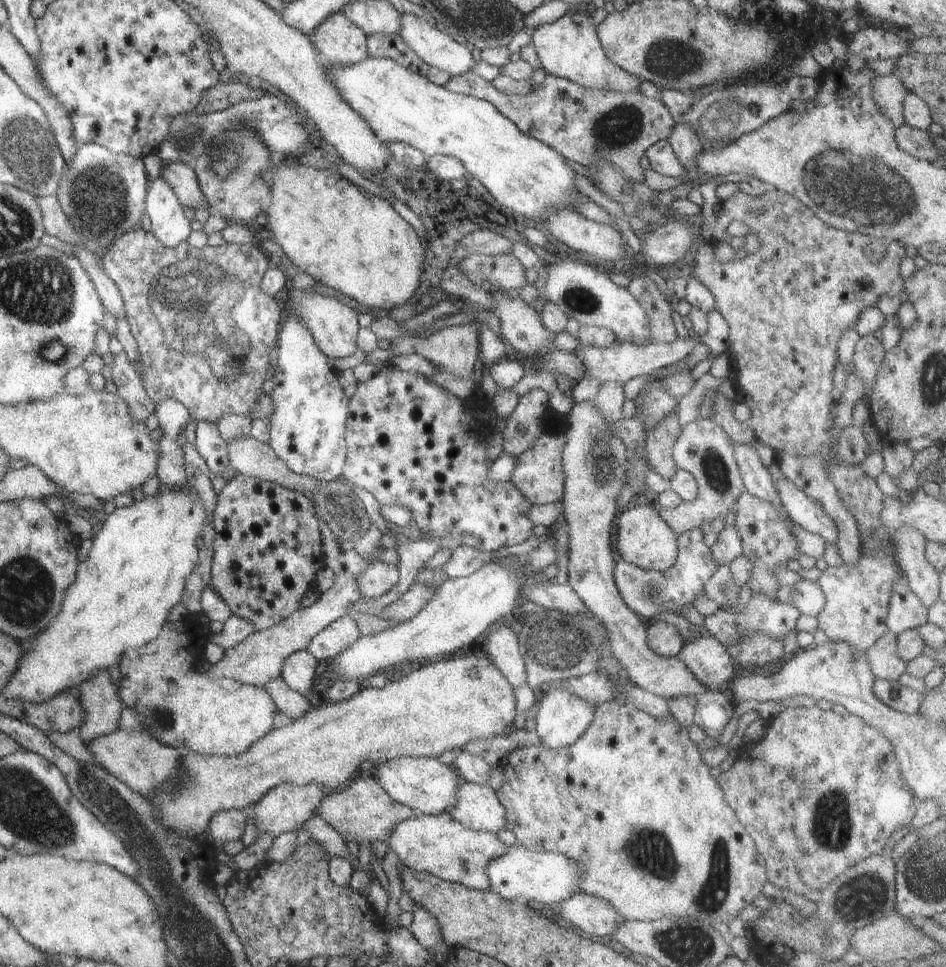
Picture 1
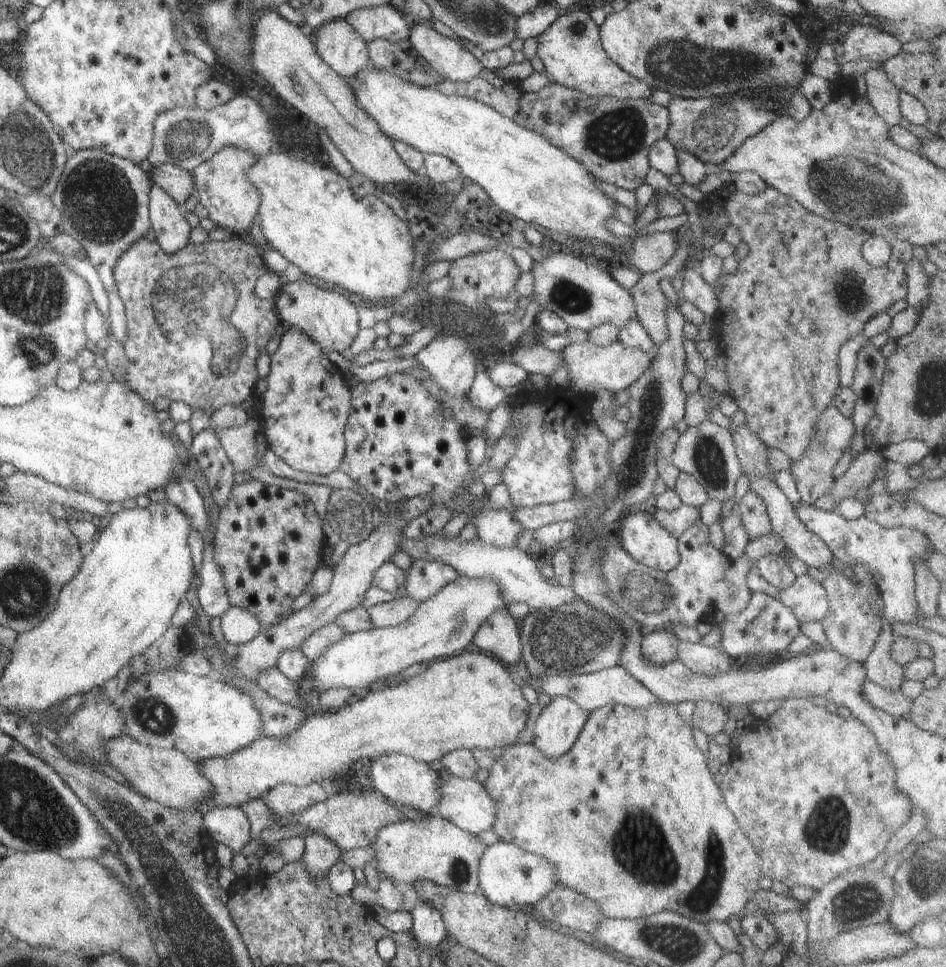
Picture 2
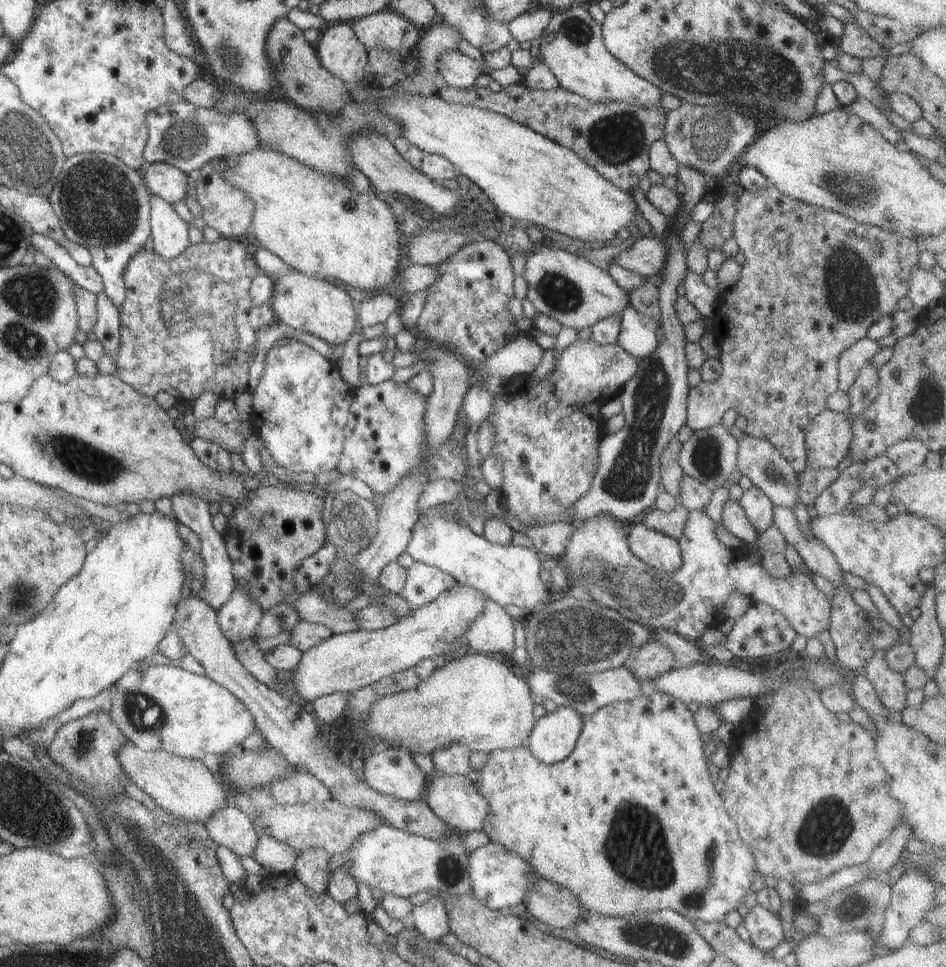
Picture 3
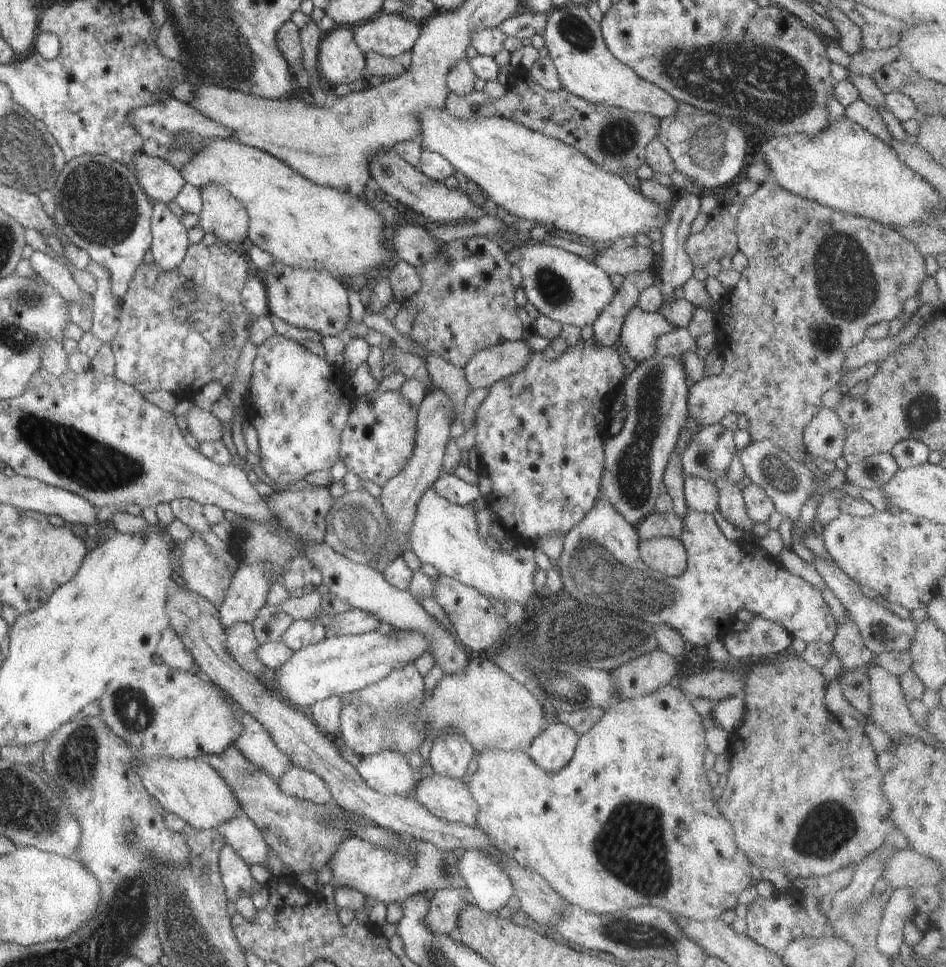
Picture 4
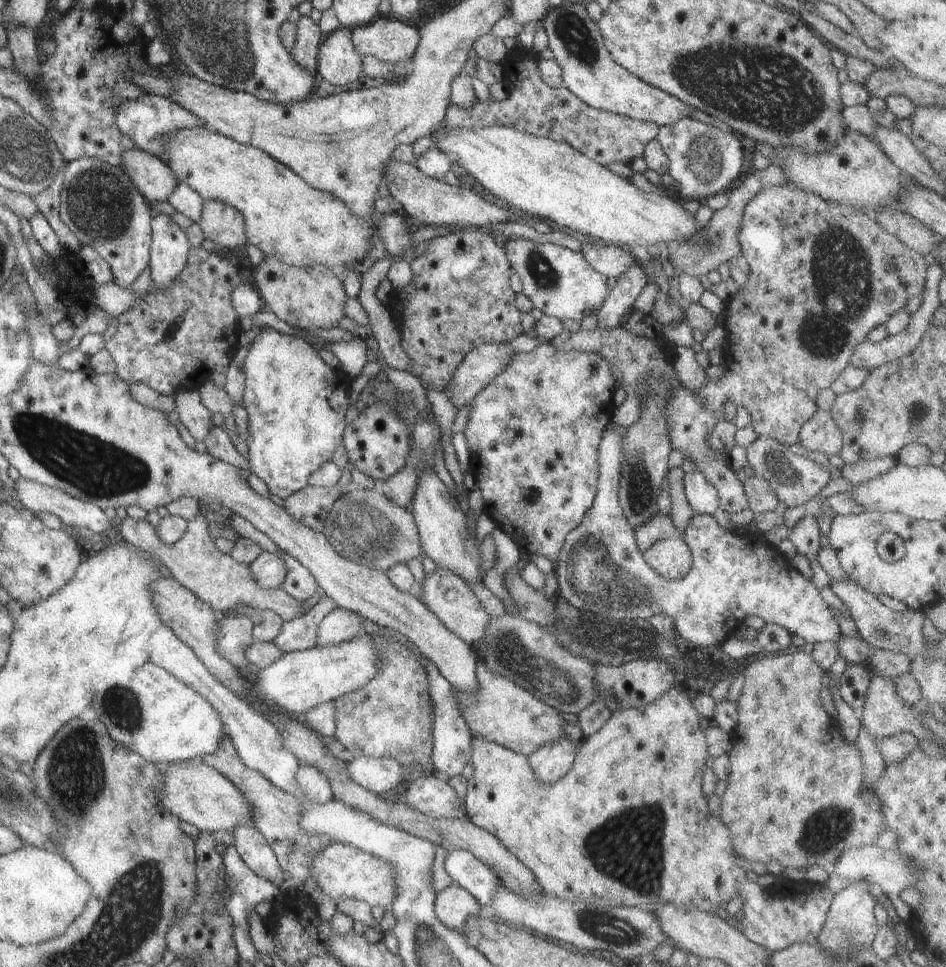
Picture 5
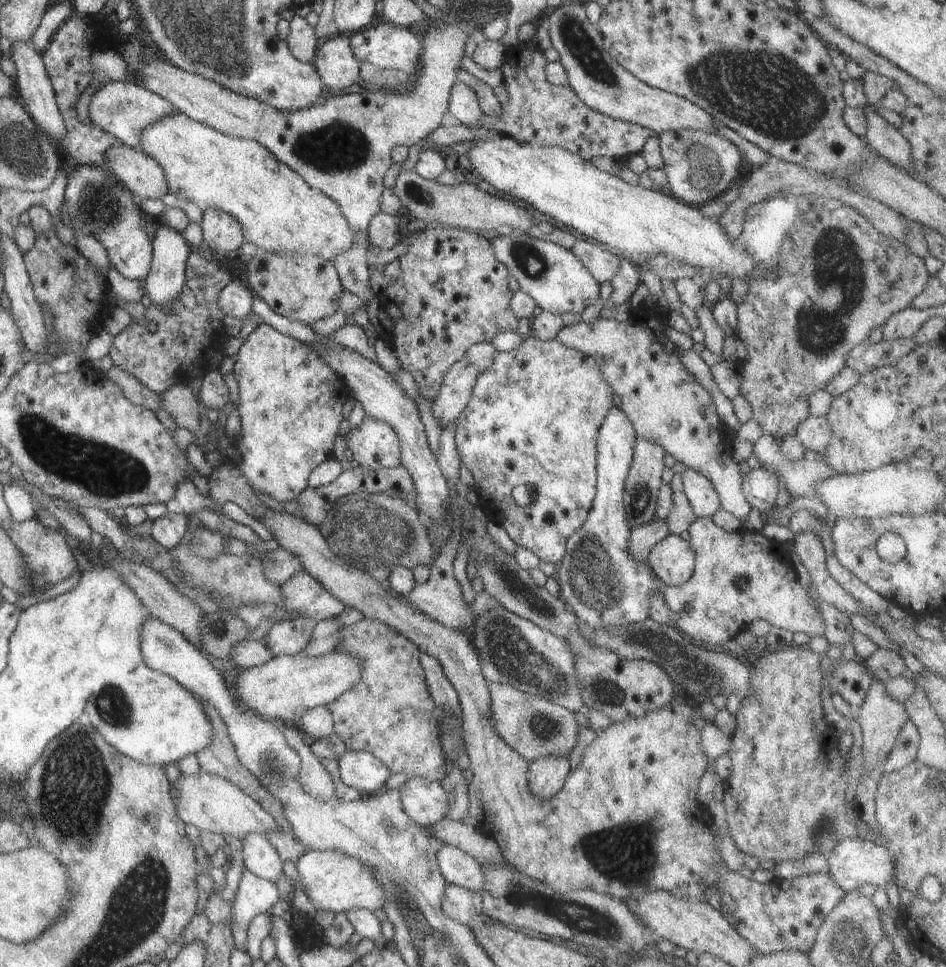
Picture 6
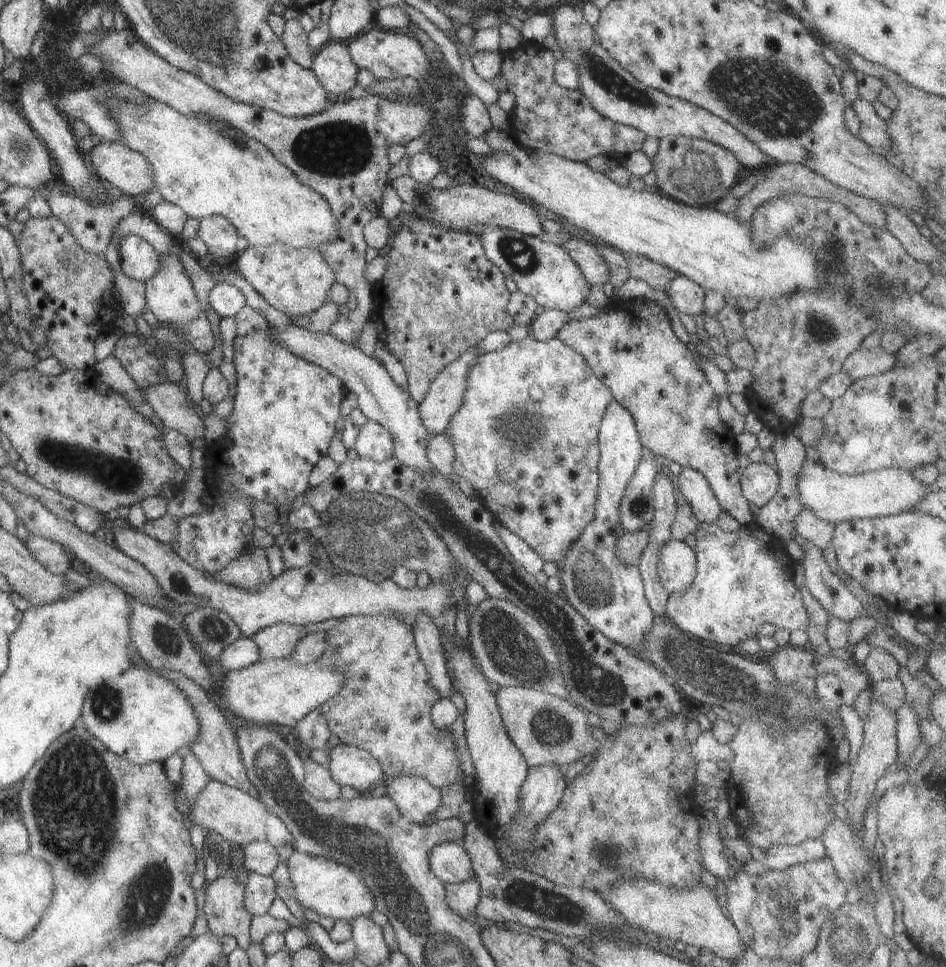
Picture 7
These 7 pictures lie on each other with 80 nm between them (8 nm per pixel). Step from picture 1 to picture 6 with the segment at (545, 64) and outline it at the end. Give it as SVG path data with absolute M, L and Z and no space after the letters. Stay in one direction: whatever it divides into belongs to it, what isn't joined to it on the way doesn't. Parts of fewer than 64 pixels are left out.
M562 3L549 10L544 23L552 42L552 47L560 55L560 64L567 74L570 87L588 108L608 115L614 120L622 119L650 129L654 135L678 129L698 129L717 133L713 119L699 106L675 94L651 87L624 70L603 47L600 31L586 17L584 4Z

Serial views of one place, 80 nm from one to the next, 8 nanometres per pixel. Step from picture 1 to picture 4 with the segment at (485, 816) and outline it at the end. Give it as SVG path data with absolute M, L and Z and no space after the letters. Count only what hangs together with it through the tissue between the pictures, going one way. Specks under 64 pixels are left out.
M433 773L422 779L413 794L428 812L441 819L476 827L479 806L466 783Z

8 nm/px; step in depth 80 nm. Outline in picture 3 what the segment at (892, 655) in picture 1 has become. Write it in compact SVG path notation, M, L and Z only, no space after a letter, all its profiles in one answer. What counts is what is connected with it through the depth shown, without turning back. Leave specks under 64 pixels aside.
M874 650L870 660L866 663L863 673L872 683L882 704L893 712L888 719L899 719L905 704L907 686L903 679L903 673L895 671L887 665L885 659L886 650Z

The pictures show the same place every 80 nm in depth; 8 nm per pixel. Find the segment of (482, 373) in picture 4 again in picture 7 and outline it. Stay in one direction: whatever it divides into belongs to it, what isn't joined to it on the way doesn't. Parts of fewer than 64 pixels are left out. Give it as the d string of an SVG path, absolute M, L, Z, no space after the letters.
M480 347L469 348L460 358L447 364L444 370L432 381L426 398L418 405L420 420L428 429L430 436L444 434L450 419L457 410L460 410L461 404L464 402L471 366L477 365L481 356L486 353Z

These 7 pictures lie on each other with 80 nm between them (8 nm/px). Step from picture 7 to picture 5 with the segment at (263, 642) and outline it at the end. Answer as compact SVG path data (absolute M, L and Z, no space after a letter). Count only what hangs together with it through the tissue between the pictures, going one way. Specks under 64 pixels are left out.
M322 596L315 606L301 617L284 621L273 643L283 654L311 649L317 644L317 634L322 619L338 608L332 598Z

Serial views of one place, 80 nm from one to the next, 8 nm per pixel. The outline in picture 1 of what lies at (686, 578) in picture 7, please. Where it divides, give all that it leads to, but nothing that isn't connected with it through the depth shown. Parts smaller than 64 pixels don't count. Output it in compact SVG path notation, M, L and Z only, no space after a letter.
M638 505L633 508L624 508L616 517L618 538L616 538L616 556L622 557L630 564L645 571L662 572L672 568L677 561L677 535L662 520L654 509L654 505Z

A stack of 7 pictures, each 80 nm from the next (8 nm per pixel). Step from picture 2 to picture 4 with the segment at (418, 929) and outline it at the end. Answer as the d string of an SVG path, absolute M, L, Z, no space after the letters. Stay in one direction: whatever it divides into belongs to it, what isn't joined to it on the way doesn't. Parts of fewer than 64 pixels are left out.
M466 887L437 890L429 900L429 910L423 925L431 933L457 937L457 918L470 903L475 904L475 900Z

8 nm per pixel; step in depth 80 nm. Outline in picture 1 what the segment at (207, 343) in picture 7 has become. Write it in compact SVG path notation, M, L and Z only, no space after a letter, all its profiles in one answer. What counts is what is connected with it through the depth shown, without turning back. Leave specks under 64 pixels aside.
M162 174L147 188L145 212L150 218L151 232L167 247L177 247L192 232L181 202Z

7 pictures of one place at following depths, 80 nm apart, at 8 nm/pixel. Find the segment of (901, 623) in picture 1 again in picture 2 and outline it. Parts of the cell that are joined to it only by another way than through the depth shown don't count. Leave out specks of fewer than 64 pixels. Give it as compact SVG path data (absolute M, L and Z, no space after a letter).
M802 502L799 506L793 507L804 526L826 543L833 556L847 565L849 573L852 570L850 562L862 562L868 567L883 596L885 609L882 615L885 620L890 624L911 624L914 618L921 620L921 614L916 614L919 608L915 599L913 564L916 561L925 562L927 559L925 542L928 540L924 535L904 527L881 527L865 515L855 520L847 520L839 512L826 512Z

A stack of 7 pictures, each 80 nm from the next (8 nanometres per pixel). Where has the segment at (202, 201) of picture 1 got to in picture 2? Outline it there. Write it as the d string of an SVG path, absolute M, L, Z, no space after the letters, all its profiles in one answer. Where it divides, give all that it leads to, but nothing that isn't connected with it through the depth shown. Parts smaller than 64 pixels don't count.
M172 163L160 164L150 175L152 184L163 188L181 207L195 192L193 175Z

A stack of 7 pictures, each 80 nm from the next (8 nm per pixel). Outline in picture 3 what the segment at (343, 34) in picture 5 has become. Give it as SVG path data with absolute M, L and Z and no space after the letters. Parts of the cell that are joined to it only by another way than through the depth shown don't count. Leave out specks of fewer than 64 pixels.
M345 23L328 25L316 44L320 64L344 82L362 82L368 66L367 50Z

